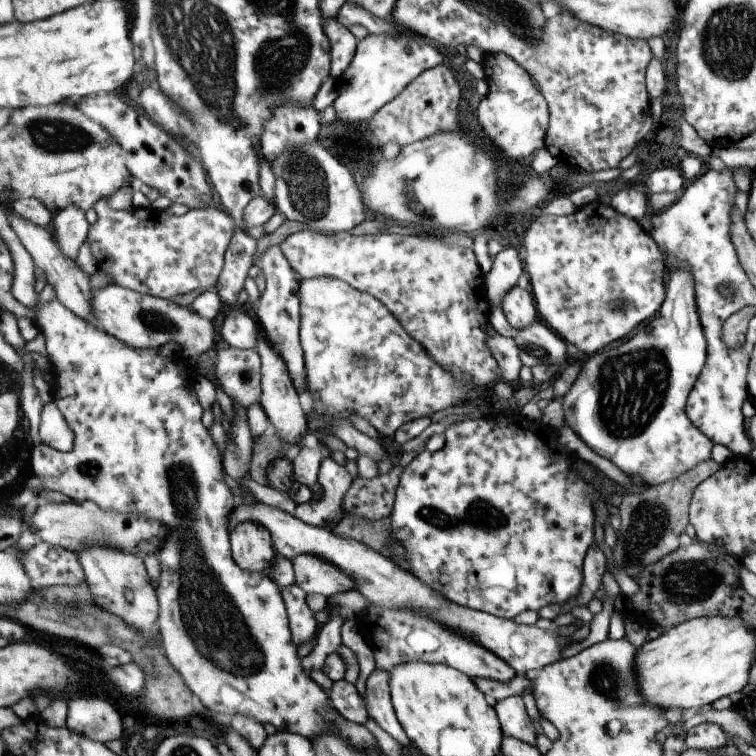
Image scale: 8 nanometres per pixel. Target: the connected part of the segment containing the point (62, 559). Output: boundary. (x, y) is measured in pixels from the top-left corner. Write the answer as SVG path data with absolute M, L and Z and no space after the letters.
M44 541L21 553L20 560L35 589L43 586L77 586L86 580L77 553Z

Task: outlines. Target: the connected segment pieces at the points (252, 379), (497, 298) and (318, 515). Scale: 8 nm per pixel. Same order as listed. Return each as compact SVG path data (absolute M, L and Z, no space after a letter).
M228 345L217 348L218 362L213 382L243 407L261 401L262 359L256 349L237 349Z
M512 247L505 248L494 259L492 270L486 276L491 304L502 307L504 295L515 286L518 286L519 278L523 276L523 272L526 272L526 269L524 268L524 262L521 262L521 258L519 258L519 252Z
M329 451L328 458L325 458L319 471L318 482L325 490L322 499L314 503L310 500L297 504L295 508L294 516L309 525L326 527L327 522L332 520L337 524L346 514L342 505L345 494L352 488L354 478L345 466L337 464L330 455Z

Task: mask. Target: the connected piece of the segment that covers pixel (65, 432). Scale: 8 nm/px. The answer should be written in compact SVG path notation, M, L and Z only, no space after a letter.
M51 400L44 405L40 423L39 437L44 446L69 453L74 450L76 435L59 406Z

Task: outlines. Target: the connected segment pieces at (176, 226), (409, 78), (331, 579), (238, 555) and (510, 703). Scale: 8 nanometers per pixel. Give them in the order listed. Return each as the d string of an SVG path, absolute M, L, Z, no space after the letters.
M107 199L99 200L94 209L98 214L98 221L90 229L87 242L90 244L98 270L110 276L113 283L161 299L175 298L187 292L218 285L226 266L226 253L236 231L236 223L227 212L209 207L190 209L183 216L171 216L163 210L150 207L134 208L131 211L113 210Z
M401 30L398 35L369 34L358 42L358 50L347 71L336 80L339 99L334 103L341 122L369 122L395 98L399 97L427 70L443 64L437 48L429 46L421 35Z
M300 555L292 560L296 584L307 594L323 594L327 598L335 594L356 590L349 575L336 565L314 555Z
M246 521L232 529L234 558L244 570L266 573L273 567L279 553L271 532L261 523Z
M511 696L493 703L504 735L536 745L538 735L521 696Z

